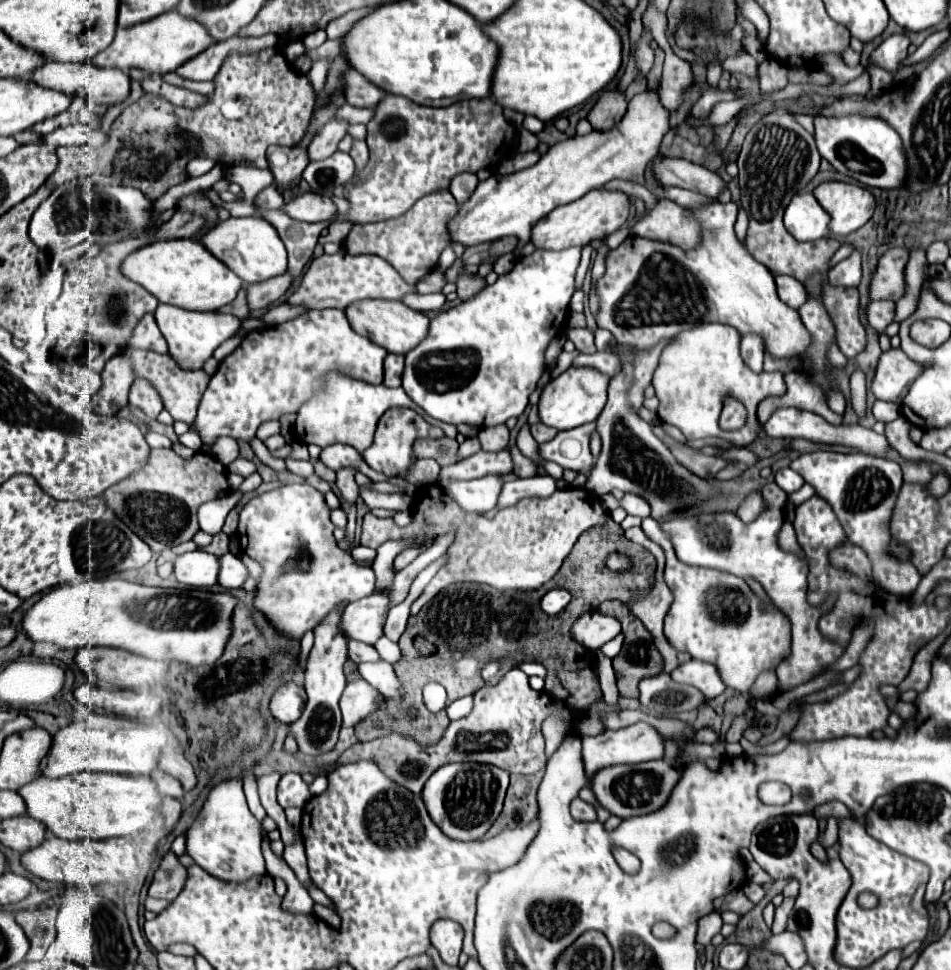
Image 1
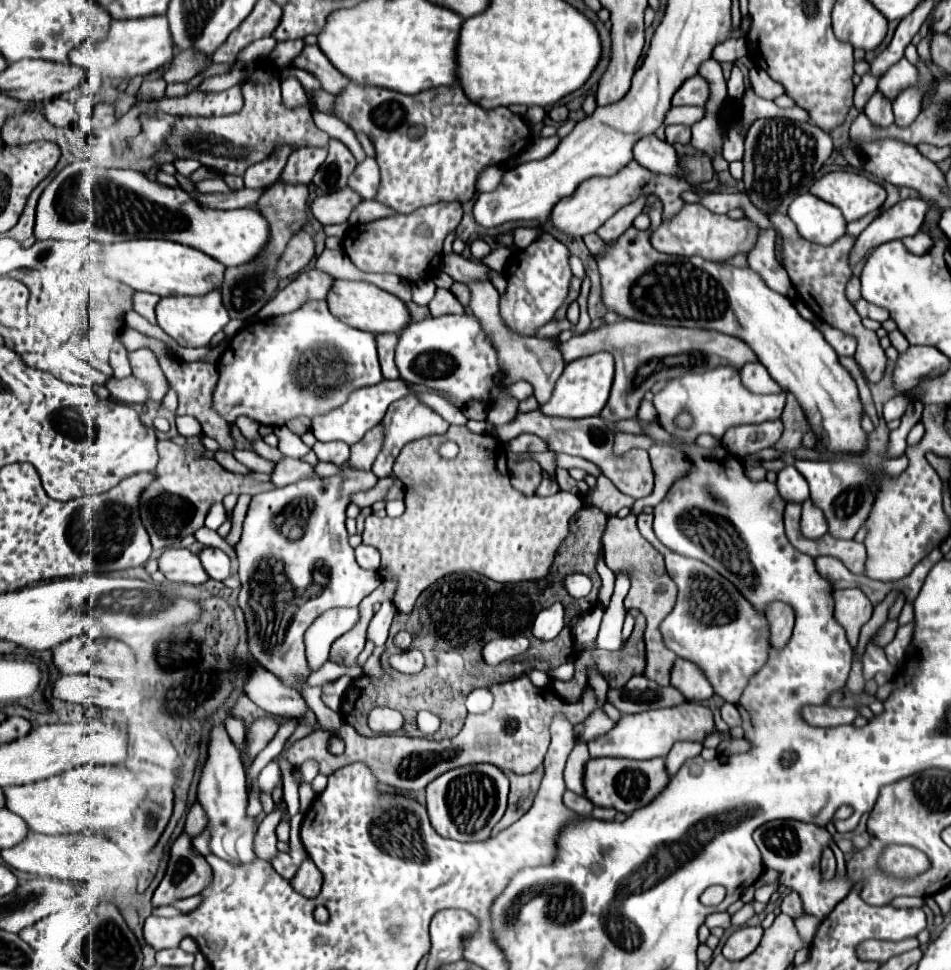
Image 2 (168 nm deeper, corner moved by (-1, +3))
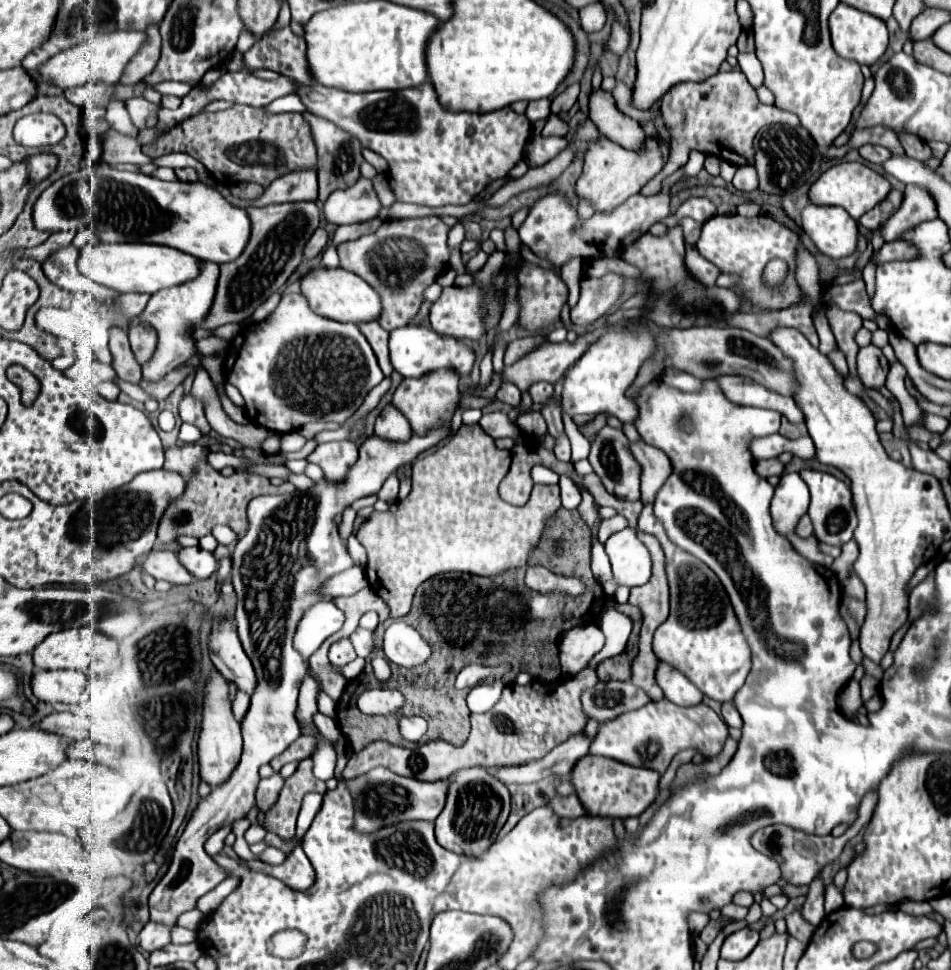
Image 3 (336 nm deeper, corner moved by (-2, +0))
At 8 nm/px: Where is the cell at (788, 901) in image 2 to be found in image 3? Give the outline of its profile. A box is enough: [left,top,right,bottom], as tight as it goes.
[786,910,814,944]

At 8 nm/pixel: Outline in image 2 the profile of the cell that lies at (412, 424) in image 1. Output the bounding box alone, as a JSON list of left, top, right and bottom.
[373,397,449,477]

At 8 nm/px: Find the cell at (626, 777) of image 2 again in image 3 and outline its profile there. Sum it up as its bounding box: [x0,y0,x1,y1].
[572,754,660,818]

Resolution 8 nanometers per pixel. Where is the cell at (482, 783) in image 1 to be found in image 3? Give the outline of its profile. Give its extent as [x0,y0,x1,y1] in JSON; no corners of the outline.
[436,768,510,856]

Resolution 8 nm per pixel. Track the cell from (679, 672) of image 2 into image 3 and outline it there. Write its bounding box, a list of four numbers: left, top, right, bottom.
[656,662,704,706]

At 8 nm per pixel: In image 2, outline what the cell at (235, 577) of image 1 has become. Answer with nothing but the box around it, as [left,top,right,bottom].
[199,547,231,581]

